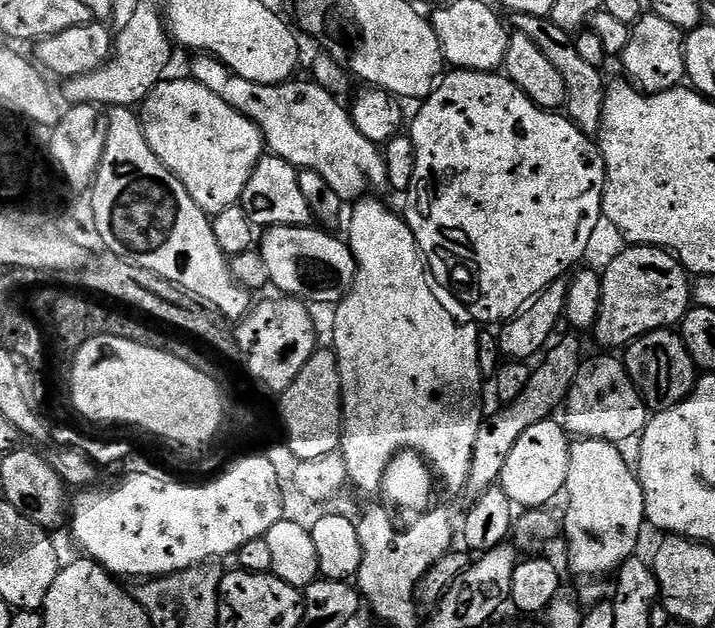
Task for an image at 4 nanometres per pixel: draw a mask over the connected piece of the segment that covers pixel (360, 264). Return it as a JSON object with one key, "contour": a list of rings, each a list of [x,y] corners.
{"contour":[[[361,198],[351,205],[352,221],[348,224],[348,236],[346,243],[352,249],[356,259],[356,280],[352,289],[345,294],[344,299],[335,305],[336,317],[332,320],[332,344],[340,371],[342,382],[341,404],[344,405],[344,419],[340,429],[340,457],[346,462],[346,474],[349,485],[360,492],[381,491],[383,475],[387,467],[398,453],[404,449],[417,452],[427,460],[431,470],[438,477],[439,483],[448,488],[463,489],[468,482],[470,466],[474,458],[474,441],[478,438],[478,426],[484,420],[486,409],[484,409],[484,384],[485,377],[480,375],[479,368],[479,334],[481,329],[475,323],[459,324],[450,313],[444,309],[444,304],[432,293],[433,285],[430,283],[430,273],[426,267],[426,261],[420,251],[418,242],[410,230],[407,220],[403,215],[391,212],[380,198]]]}

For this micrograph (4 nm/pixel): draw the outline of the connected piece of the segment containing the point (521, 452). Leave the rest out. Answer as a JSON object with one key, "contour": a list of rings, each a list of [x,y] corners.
{"contour":[[[549,418],[530,426],[522,438],[518,438],[506,466],[502,466],[499,488],[517,509],[542,508],[551,505],[556,495],[564,492],[564,483],[570,470],[570,437],[559,419]]]}

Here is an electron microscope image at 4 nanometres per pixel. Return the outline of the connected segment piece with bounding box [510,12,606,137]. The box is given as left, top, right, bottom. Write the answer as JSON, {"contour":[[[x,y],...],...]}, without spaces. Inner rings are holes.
{"contour":[[[521,12],[511,13],[511,27],[517,32],[526,34],[542,54],[558,70],[562,82],[566,82],[566,98],[564,99],[564,108],[566,115],[572,123],[576,124],[590,137],[595,137],[600,130],[600,105],[606,87],[606,80],[603,80],[601,69],[590,66],[590,62],[585,62],[578,55],[578,50],[574,43],[573,37],[564,32],[560,27],[547,16],[531,16]]]}

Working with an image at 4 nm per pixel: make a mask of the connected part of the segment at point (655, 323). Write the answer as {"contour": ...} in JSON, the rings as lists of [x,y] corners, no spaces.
{"contour":[[[642,244],[625,249],[602,272],[602,302],[594,333],[604,350],[623,349],[647,332],[679,325],[693,303],[690,273],[667,248]]]}

